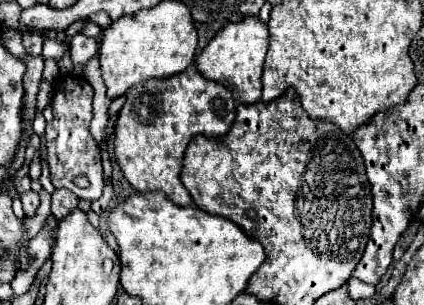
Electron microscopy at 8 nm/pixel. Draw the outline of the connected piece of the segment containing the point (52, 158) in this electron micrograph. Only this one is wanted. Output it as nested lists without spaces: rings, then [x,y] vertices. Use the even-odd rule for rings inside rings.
[[[71,75],[61,77],[55,85],[53,97],[53,121],[47,123],[47,163],[51,169],[51,181],[55,187],[71,189],[79,199],[99,199],[103,193],[103,167],[101,167],[101,151],[95,145],[95,139],[89,133],[91,123],[91,103],[93,89],[85,79],[75,79]],[[85,175],[89,179],[89,187],[81,189],[75,185],[75,177]]]

